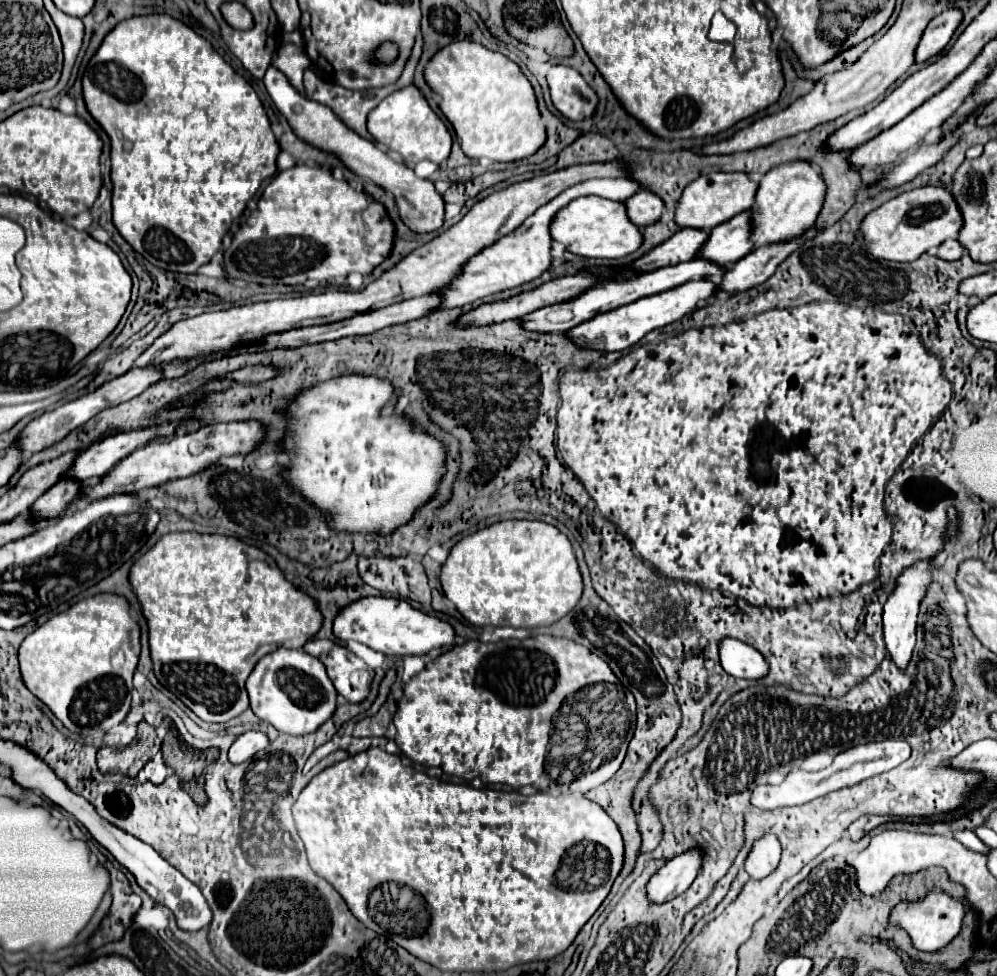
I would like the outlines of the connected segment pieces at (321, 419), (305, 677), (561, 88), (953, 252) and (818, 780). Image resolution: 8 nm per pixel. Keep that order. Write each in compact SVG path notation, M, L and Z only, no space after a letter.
M340 376L322 382L310 390L304 390L290 406L292 426L288 436L282 440L286 450L298 454L296 460L286 464L284 476L294 488L302 492L314 506L330 512L334 530L348 532L370 532L376 536L388 536L398 526L406 524L414 512L430 500L438 480L444 474L444 446L430 434L416 430L400 410L382 418L380 410L390 402L398 390L388 382L374 376Z
M278 648L260 658L246 680L246 690L250 694L252 712L284 734L312 734L336 712L338 692L326 676L324 664L304 650Z
M560 64L552 66L546 74L546 82L550 86L552 104L562 116L570 120L584 120L596 110L596 92L574 68Z
M946 240L946 242L942 242L942 244L938 246L936 256L938 256L938 258L944 258L944 260L948 260L948 262L960 260L962 254L964 254L964 248L960 248L960 246L962 246L962 244L958 244L956 240Z
M882 740L882 742L868 742L868 744L862 744L862 746L854 746L854 748L848 748L848 750L840 752L834 758L834 762L824 770L818 770L818 772L794 770L778 786L754 788L750 802L752 802L752 806L762 808L762 810L774 810L774 808L782 808L782 806L806 804L806 802L814 800L814 798L826 796L826 794L830 794L834 790L854 786L854 784L858 784L858 782L862 782L866 778L872 778L876 774L892 770L892 768L900 766L910 756L910 752L912 752L912 748L904 740Z

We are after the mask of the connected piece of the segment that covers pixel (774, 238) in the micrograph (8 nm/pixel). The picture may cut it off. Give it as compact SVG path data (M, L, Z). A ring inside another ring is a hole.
M804 160L794 164L780 164L766 172L758 182L754 204L750 208L754 248L792 242L794 238L800 238L806 230L814 226L824 202L824 192L826 184L822 176Z

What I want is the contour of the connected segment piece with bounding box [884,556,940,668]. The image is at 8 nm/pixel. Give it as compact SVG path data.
M938 556L914 562L910 568L906 568L898 576L896 588L884 604L884 640L886 640L886 648L890 650L890 658L896 662L898 668L906 668L906 664L912 656L912 648L914 648L914 642L916 642L916 624L918 624L920 604L922 604L922 600L928 592L928 586L934 582L934 570L938 566L940 566Z

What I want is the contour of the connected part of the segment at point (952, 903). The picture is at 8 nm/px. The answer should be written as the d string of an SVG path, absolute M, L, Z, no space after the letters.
M930 892L920 902L898 904L894 908L894 912L892 912L892 924L902 926L910 934L914 946L918 950L924 950L924 952L934 952L934 950L944 948L960 932L962 918L964 918L964 906L962 906L962 902L950 898L944 892Z

